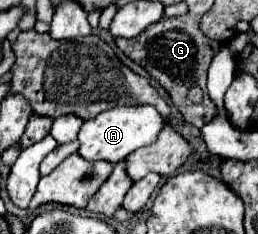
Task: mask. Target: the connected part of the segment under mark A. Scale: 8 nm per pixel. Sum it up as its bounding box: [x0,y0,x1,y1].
[78,106,166,164]

